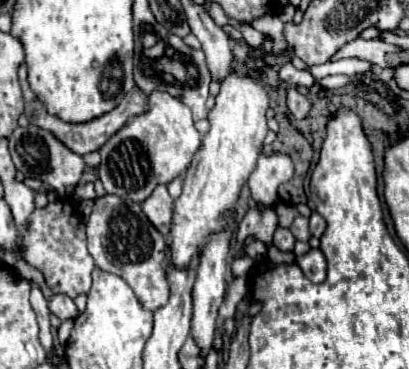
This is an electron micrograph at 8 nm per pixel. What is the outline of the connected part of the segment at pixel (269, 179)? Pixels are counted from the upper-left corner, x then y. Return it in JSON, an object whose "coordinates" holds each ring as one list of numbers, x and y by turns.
{"coordinates":[[284,153,260,155,258,167,248,181,254,201,260,201,266,207,272,207,278,199,278,187,290,181,292,175,294,175,294,163,288,155]]}

